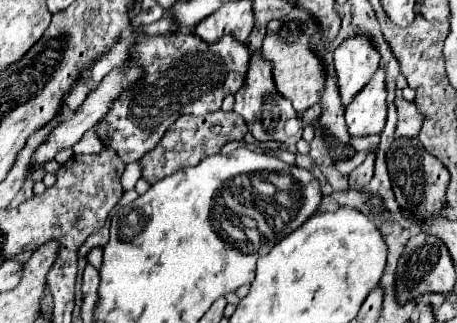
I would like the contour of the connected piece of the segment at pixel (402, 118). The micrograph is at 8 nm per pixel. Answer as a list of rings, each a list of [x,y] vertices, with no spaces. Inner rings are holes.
[[[399,95],[399,97],[395,97],[395,107],[397,107],[397,115],[399,115],[395,137],[415,137],[415,135],[419,135],[421,123],[423,123],[423,115],[417,111],[415,103],[405,101]]]

